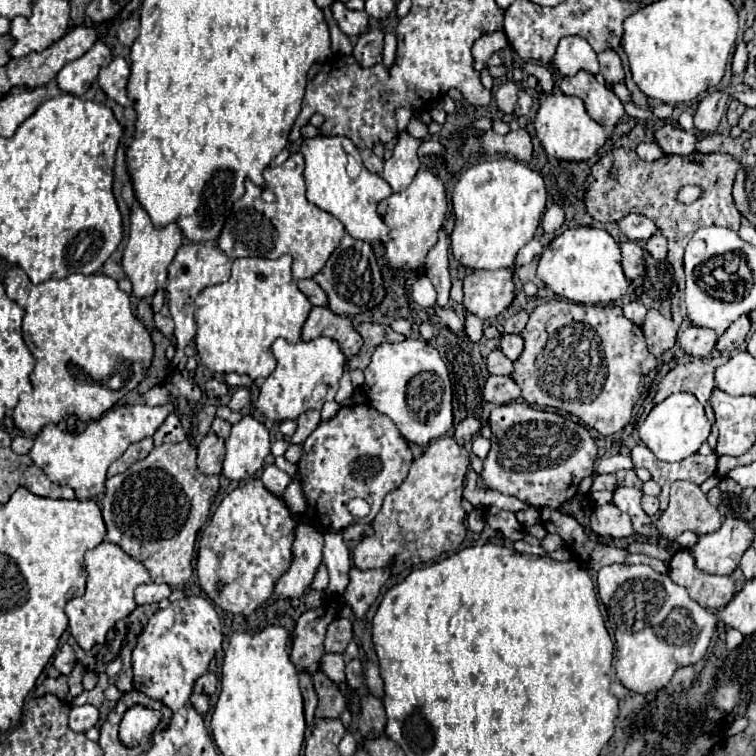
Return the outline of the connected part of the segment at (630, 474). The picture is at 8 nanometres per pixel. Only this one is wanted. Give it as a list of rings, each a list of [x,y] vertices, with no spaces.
[[[631,469],[631,471],[617,471],[615,473],[617,475],[617,485],[619,487],[637,487],[637,489],[641,489],[643,487],[643,483],[639,481],[639,477],[635,475],[635,471]]]

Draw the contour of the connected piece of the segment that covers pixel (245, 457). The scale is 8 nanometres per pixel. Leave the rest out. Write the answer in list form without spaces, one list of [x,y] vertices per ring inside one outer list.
[[[245,415],[239,423],[233,425],[229,439],[225,441],[227,455],[223,461],[223,471],[231,481],[249,481],[269,455],[269,429],[255,417]]]

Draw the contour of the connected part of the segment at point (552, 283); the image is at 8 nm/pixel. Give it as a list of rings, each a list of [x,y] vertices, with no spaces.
[[[589,225],[573,227],[557,235],[539,257],[537,277],[559,297],[587,303],[587,305],[609,305],[619,301],[627,293],[627,279],[621,269],[619,243],[605,231]]]

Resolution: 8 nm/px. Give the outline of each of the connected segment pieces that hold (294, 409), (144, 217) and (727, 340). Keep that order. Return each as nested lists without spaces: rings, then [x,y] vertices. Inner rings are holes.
[[[323,335],[311,341],[299,341],[299,343],[287,343],[285,339],[277,339],[271,349],[273,349],[277,367],[261,383],[261,391],[255,401],[257,409],[267,419],[273,419],[273,421],[297,419],[301,413],[309,409],[321,409],[325,401],[333,401],[345,367],[345,355],[335,339],[323,337]]]
[[[135,201],[133,205],[133,215],[131,215],[131,235],[127,249],[123,251],[123,271],[129,277],[133,285],[133,295],[137,299],[153,297],[157,289],[163,289],[167,283],[167,267],[173,261],[177,249],[181,247],[183,235],[177,225],[167,225],[163,229],[155,229],[149,221],[149,215],[141,209],[141,205]]]
[[[741,315],[741,319],[737,319],[735,323],[731,323],[729,325],[729,331],[725,331],[717,339],[715,349],[717,351],[735,351],[735,349],[739,349],[745,343],[747,335],[749,335],[749,327],[751,327],[749,317],[747,315]]]

